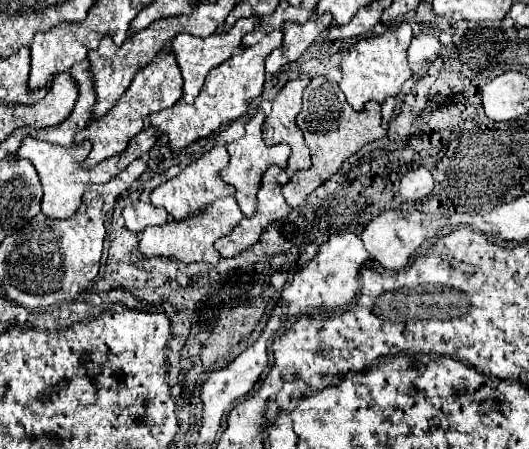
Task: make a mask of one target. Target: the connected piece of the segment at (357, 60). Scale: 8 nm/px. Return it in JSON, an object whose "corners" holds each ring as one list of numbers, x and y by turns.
{"corners":[[402,23,400,27,388,29,382,35,362,39,356,45,352,45,342,59,342,81,340,89,346,95,346,101,356,109,362,111,368,101,384,103,388,97,396,97,402,91,404,81,410,77,410,67,406,61,406,51,412,41,412,29,408,23]]}

